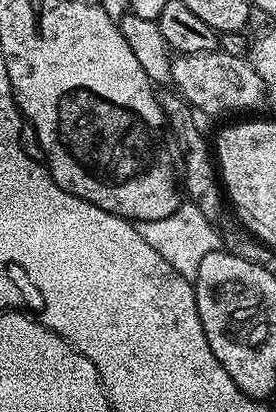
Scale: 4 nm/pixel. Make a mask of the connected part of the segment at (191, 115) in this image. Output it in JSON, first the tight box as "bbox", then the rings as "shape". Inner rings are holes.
{"bbox":[159,87,226,222],"shape":[[[164,87],[159,90],[160,106],[168,116],[168,126],[172,134],[180,142],[180,155],[182,158],[182,185],[186,190],[186,197],[189,202],[196,205],[202,215],[210,222],[219,222],[220,212],[226,209],[226,197],[222,192],[222,182],[218,172],[218,162],[214,156],[213,146],[204,138],[200,125],[196,122],[197,110],[189,105],[185,97],[180,96],[175,88]]]}

